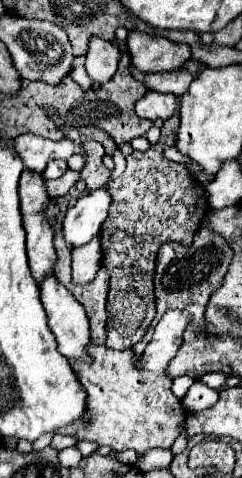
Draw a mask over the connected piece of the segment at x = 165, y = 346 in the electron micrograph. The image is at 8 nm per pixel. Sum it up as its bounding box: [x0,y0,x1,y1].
[57,309,189,453]

